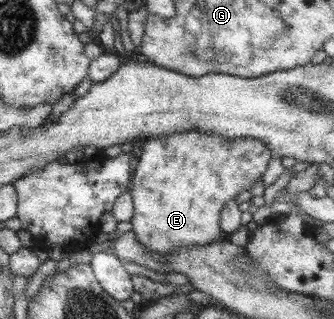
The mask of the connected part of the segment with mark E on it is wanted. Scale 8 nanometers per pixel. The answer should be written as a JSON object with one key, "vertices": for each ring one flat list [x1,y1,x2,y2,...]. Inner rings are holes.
{"vertices":[[198,130,162,134,141,141,142,149,138,166,134,169,133,185,129,188,133,200,133,216,130,232,136,241,153,254,167,254,186,247,204,247,220,242,221,209,240,191,263,175,270,159,269,146,253,137,226,139,221,135,205,134]]}

